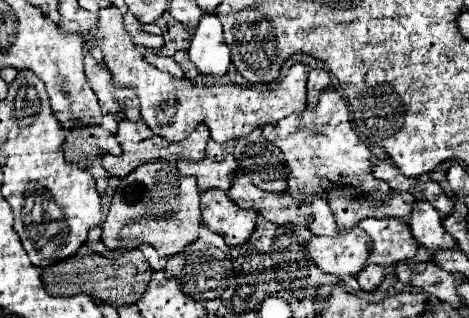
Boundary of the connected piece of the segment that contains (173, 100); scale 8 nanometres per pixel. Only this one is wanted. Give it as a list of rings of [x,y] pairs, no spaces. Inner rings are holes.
[[[102,32],[100,46],[104,52],[104,64],[112,72],[116,84],[132,86],[140,98],[140,116],[150,130],[168,142],[186,138],[200,122],[210,128],[212,138],[222,144],[232,138],[246,136],[254,128],[268,122],[276,122],[292,112],[302,112],[306,106],[306,64],[292,64],[284,78],[270,86],[252,84],[228,84],[228,86],[204,86],[194,84],[188,78],[176,78],[168,72],[148,64],[142,50],[132,42],[128,32]]]

